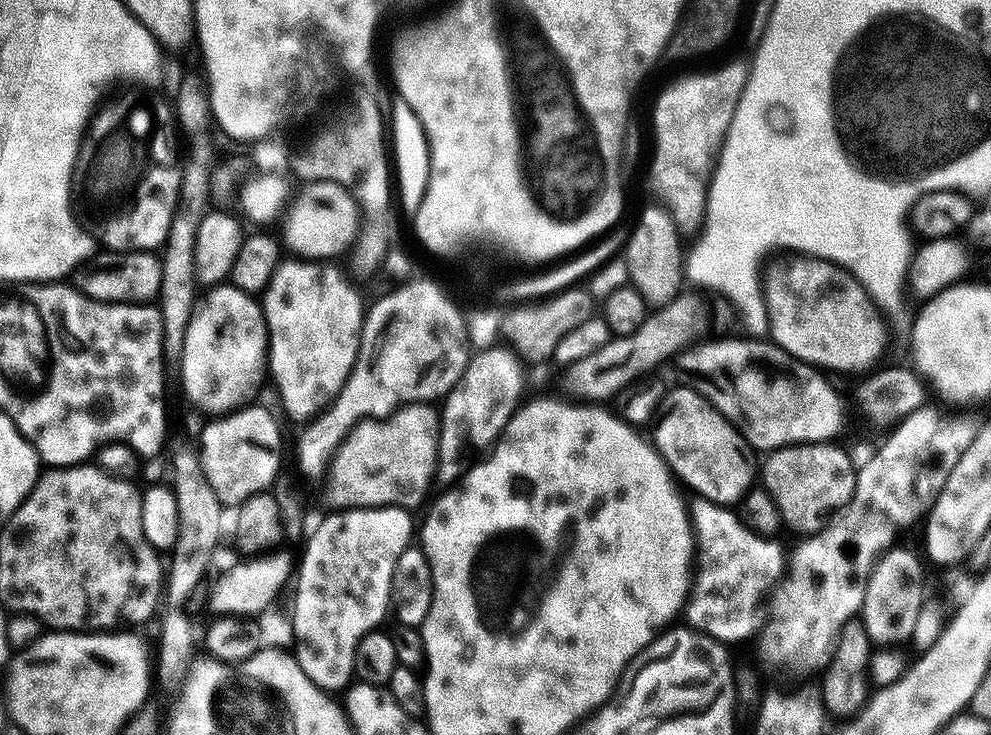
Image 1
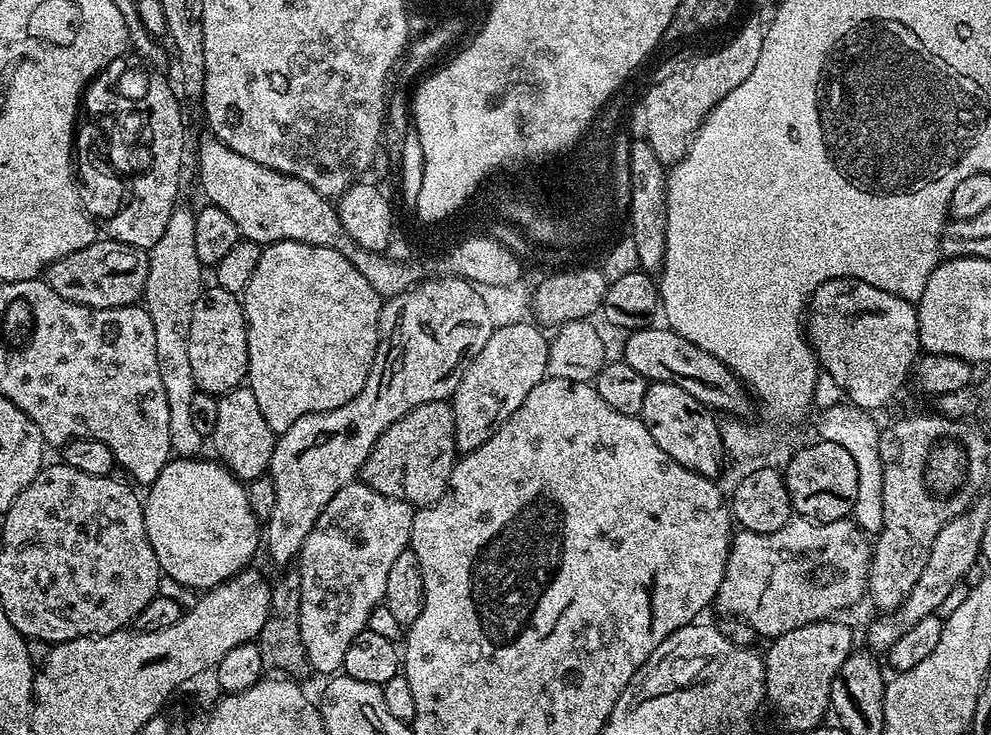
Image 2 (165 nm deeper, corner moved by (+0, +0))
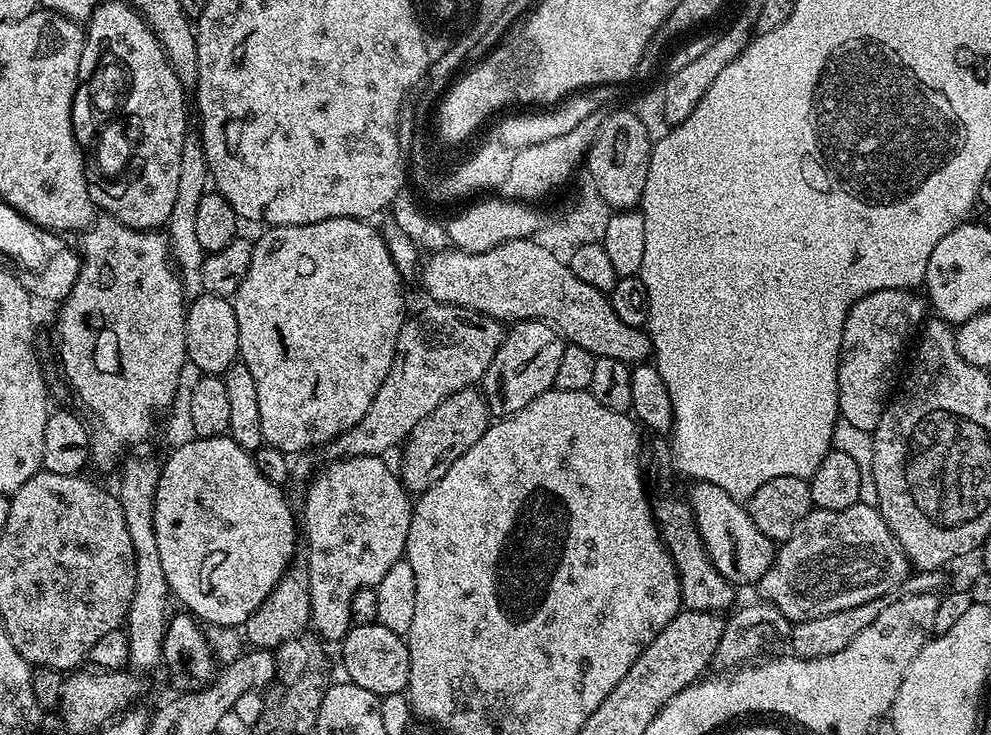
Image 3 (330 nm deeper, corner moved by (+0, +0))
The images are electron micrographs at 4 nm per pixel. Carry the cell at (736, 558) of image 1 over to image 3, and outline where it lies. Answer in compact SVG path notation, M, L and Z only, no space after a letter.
M859 503L841 512L838 510L822 510L821 508L811 511L794 530L793 536L777 547L774 562L770 566L770 570L766 570L766 574L762 574L762 578L758 582L758 589L760 588L761 594L764 595L761 597L767 603L774 605L788 621L792 624L801 624L810 618L822 618L826 614L834 614L838 610L850 610L850 606L862 606L862 602L874 602L878 598L895 593L903 585L904 581L908 579L909 575L910 565L908 558L905 556L900 543L894 538L890 526L886 526L886 522L881 518L879 507L871 508Z

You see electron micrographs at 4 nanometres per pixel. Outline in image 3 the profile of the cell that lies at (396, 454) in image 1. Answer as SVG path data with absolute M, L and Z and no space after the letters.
M475 387L458 390L450 398L442 401L434 410L430 410L430 414L426 414L426 418L422 418L422 422L418 422L418 426L414 426L414 430L402 445L404 453L400 456L398 475L409 493L419 494L430 486L434 486L434 482L438 482L438 478L442 478L442 474L446 474L446 470L450 470L450 466L454 466L454 462L458 462L458 458L462 458L462 454L466 454L466 450L470 450L470 446L474 446L474 442L478 442L478 438L482 438L489 423L490 413L488 405L484 402L484 393Z

